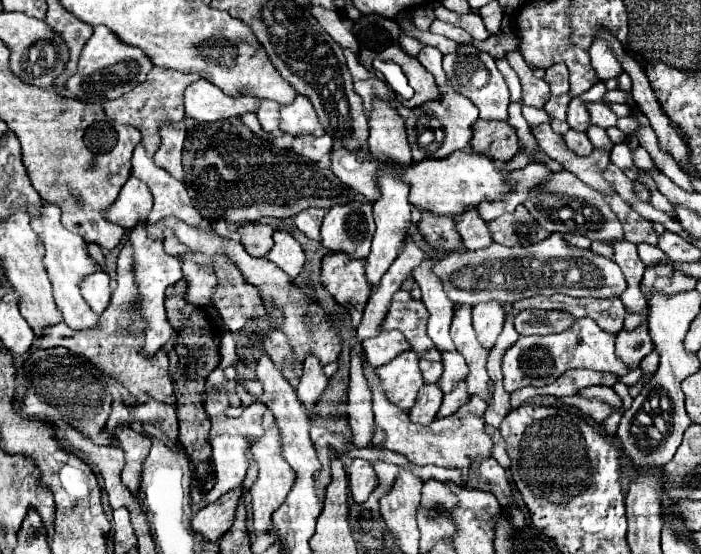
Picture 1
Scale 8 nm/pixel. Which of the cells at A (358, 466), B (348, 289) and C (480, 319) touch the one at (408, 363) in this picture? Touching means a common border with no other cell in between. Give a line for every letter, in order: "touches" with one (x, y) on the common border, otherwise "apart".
A: apart
B: apart
C: apart

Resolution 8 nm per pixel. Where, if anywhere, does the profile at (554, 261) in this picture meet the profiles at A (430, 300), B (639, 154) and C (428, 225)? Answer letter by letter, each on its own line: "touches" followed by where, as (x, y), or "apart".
A: touches (444, 284)
B: apart
C: touches (454, 252)

